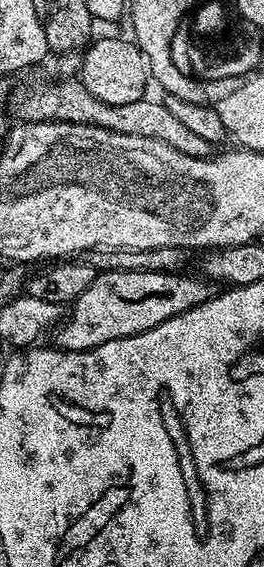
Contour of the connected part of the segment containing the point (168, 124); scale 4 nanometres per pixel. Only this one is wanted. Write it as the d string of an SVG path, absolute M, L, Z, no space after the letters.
M66 76L61 80L54 80L58 82L50 82L47 86L38 86L35 90L26 90L18 98L18 118L23 122L72 122L74 124L88 124L89 126L95 126L96 128L108 128L108 132L120 132L120 136L144 136L144 140L160 140L160 144L168 144L168 148L176 148L176 152L184 152L184 156L196 156L197 158L209 158L212 154L212 145L208 140L204 140L201 136L196 136L191 129L186 125L180 124L177 117L172 116L165 101L158 100L153 102L150 96L141 98L140 100L132 100L132 104L104 104L104 100L96 100L96 96L92 96L92 92L88 92L88 88L84 88L84 84L77 77Z

